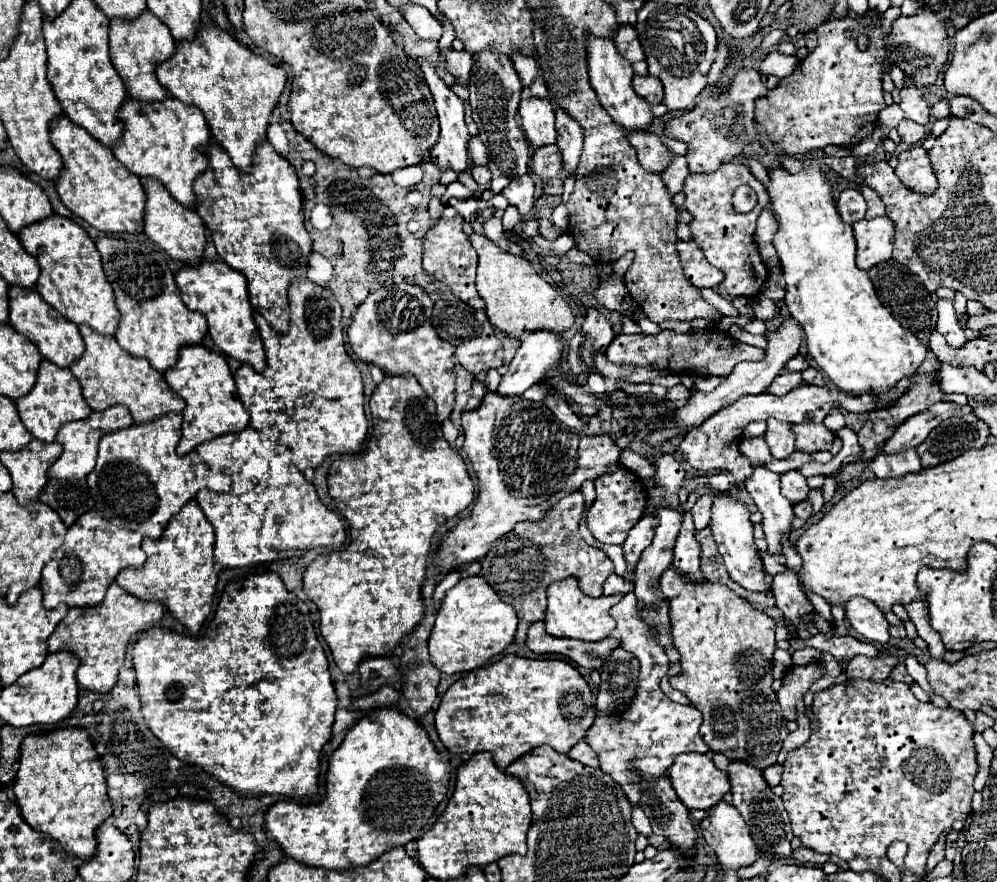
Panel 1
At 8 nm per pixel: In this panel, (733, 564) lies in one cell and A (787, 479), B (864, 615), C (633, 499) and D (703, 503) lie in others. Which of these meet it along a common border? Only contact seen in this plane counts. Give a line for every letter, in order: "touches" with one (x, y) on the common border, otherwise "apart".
A: apart
B: apart
C: apart
D: touches (711, 513)

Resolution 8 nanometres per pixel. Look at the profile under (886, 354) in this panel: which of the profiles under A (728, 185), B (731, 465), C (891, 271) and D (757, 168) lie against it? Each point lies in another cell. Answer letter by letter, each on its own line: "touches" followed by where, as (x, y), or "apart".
A: touches (768, 195)
B: touches (857, 395)
C: touches (891, 313)
D: touches (768, 176)

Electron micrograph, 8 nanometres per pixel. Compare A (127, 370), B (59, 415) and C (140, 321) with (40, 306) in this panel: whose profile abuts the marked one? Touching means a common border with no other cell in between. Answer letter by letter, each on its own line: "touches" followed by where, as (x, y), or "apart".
A: touches (84, 345)
B: touches (55, 363)
C: apart

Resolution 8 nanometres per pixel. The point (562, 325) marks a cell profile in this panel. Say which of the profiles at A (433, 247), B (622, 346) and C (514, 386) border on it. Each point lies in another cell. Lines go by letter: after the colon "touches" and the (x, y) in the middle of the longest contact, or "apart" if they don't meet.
A: touches (475, 272)
B: apart
C: touches (545, 330)

